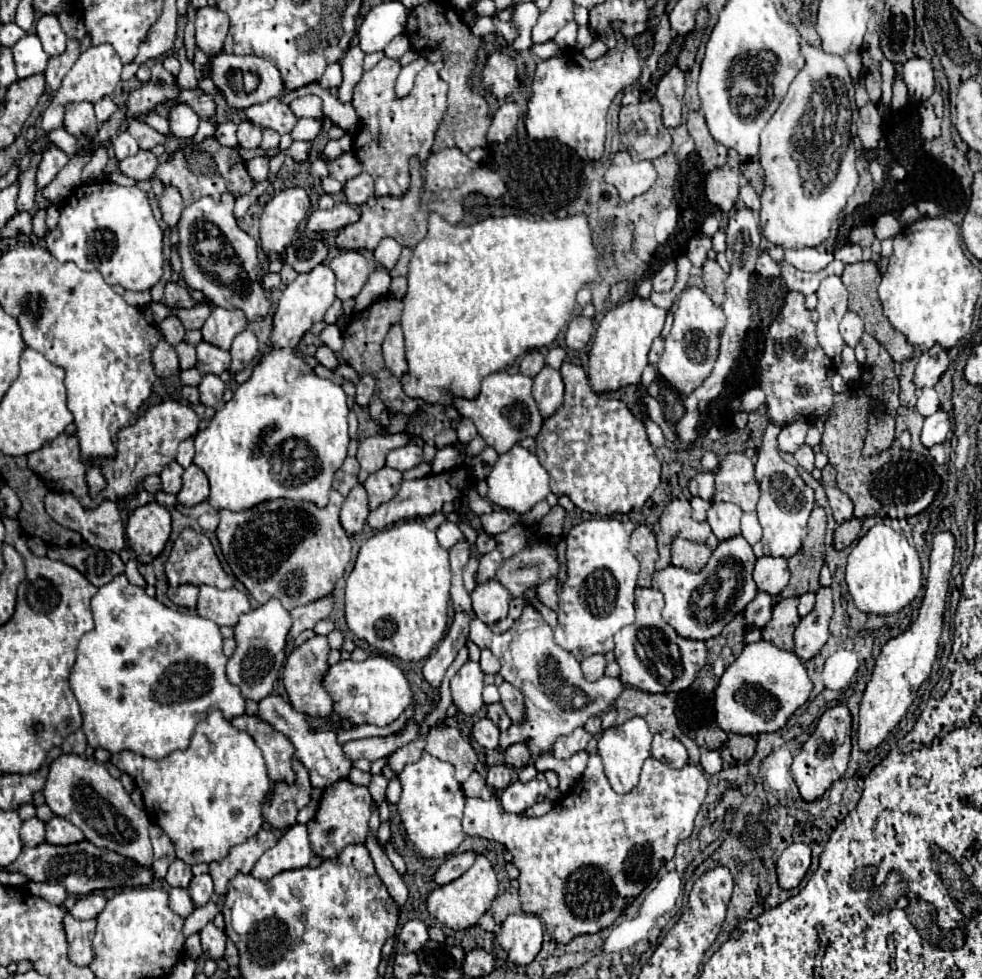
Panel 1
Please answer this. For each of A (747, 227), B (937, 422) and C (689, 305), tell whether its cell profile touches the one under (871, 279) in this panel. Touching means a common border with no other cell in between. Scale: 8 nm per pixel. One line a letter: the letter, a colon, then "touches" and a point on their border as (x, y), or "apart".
A: apart
B: apart
C: apart

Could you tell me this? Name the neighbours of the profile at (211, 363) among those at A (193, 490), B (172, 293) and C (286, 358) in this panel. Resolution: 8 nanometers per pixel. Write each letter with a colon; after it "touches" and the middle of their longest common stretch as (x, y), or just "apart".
A: apart
B: apart
C: apart

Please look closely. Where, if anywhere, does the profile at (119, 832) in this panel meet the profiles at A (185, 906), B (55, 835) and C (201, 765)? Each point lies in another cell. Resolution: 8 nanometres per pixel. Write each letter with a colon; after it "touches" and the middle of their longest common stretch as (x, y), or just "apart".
A: apart
B: touches (72, 823)
C: touches (147, 815)

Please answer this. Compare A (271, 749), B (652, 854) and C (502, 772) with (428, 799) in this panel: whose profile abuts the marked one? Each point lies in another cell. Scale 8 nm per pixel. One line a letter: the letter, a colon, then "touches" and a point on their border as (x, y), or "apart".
A: apart
B: touches (462, 818)
C: apart

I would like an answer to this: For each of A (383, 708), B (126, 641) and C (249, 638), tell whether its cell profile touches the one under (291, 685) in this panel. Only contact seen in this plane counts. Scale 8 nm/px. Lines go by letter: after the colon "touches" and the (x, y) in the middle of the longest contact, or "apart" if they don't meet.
A: touches (327, 688)
B: apart
C: touches (283, 665)

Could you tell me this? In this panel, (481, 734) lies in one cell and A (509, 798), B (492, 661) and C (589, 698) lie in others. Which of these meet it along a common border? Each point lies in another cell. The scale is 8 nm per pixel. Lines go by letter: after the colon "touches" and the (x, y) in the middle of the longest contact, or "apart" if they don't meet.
A: apart
B: apart
C: touches (498, 739)

